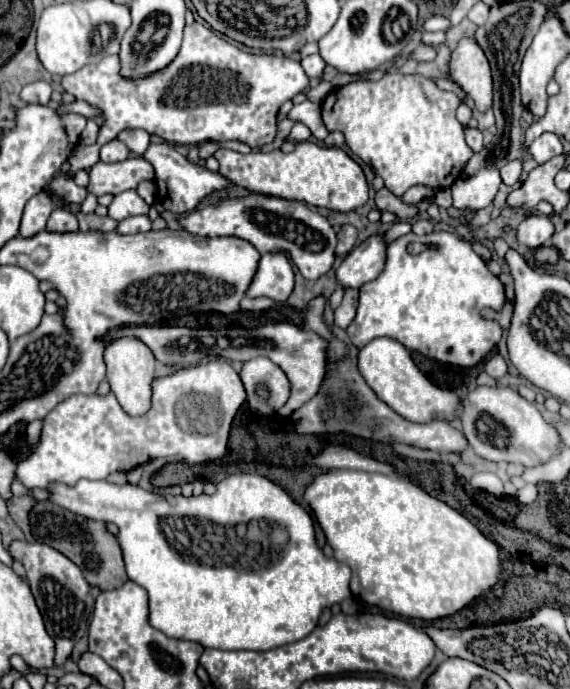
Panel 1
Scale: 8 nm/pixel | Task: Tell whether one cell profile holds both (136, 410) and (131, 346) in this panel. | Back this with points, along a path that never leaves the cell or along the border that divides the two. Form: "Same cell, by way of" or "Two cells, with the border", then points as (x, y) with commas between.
Same cell, by way of (130, 404), (119, 368)

